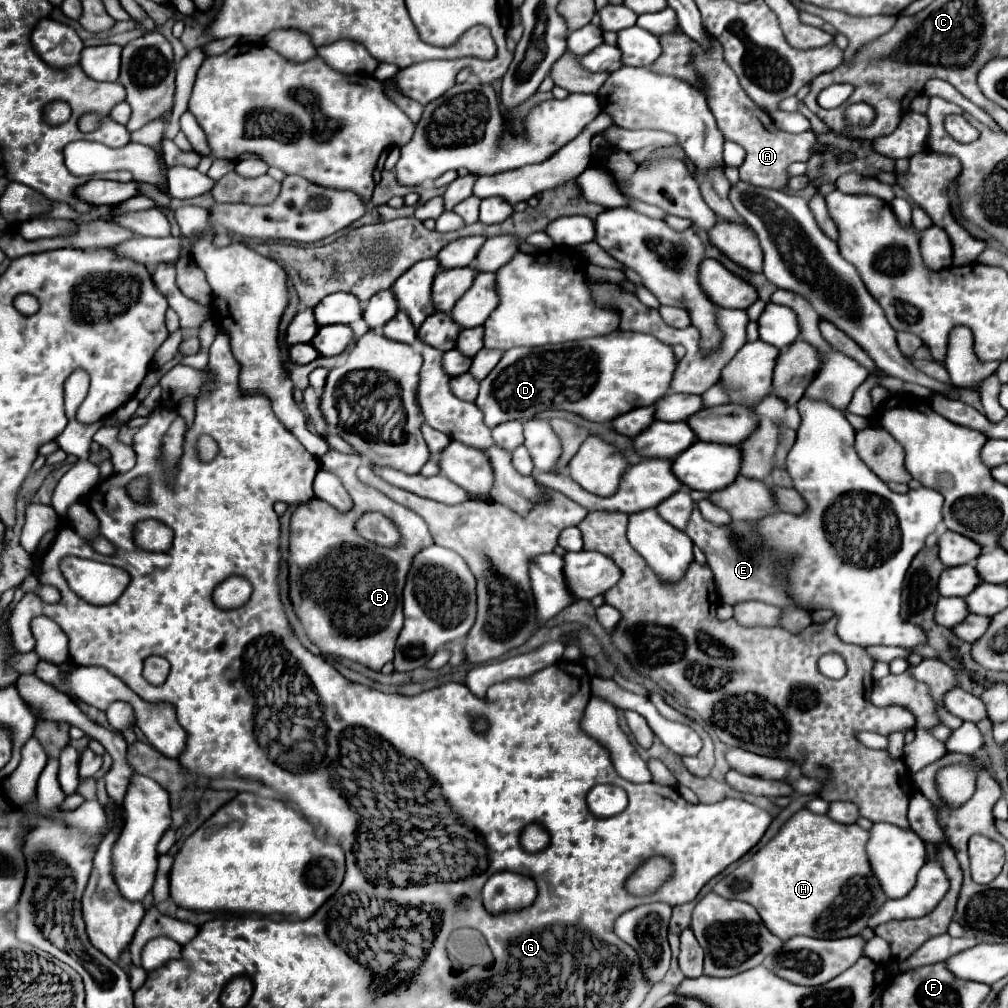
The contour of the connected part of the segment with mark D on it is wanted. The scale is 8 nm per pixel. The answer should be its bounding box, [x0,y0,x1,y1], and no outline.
[476,331,676,429]

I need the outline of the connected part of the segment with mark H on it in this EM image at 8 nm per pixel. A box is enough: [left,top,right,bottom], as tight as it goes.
[714,809,888,941]

